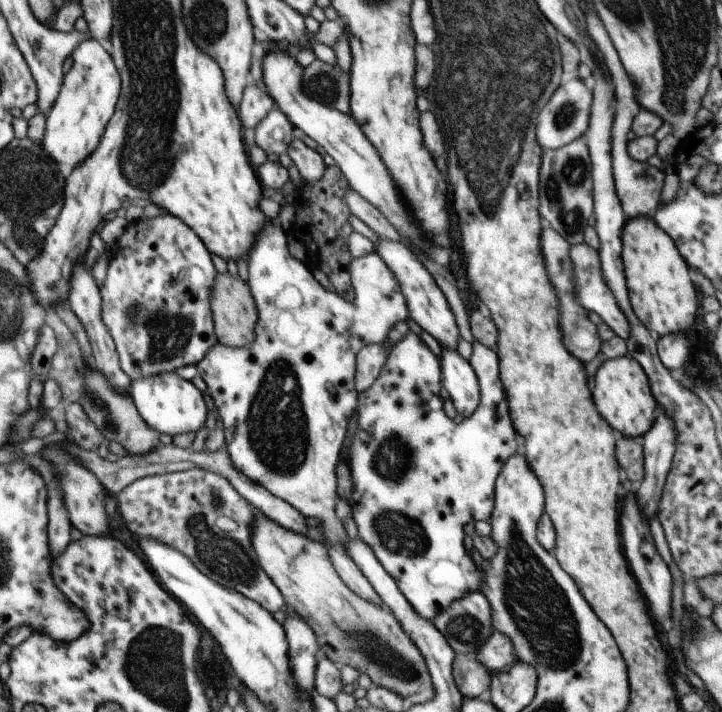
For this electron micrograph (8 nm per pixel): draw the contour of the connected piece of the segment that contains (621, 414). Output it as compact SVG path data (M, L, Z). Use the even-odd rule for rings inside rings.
M619 357L603 360L603 364L595 371L593 377L593 404L597 412L623 438L639 438L651 430L655 398L647 386L647 374L635 359Z

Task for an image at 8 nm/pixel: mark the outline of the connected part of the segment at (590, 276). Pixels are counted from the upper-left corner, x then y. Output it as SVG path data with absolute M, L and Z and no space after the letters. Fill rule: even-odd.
M584 242L572 245L571 251L568 253L572 259L572 267L575 269L576 274L576 299L587 312L595 312L603 320L603 323L611 328L615 335L625 341L630 333L628 319L624 315L624 312L621 312L615 297L612 295L611 289L603 281L599 253Z

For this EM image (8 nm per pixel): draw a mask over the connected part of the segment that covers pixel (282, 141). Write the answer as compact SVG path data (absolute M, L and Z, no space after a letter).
M277 108L271 109L254 126L254 143L265 154L281 154L286 152L287 145L292 141L292 124Z

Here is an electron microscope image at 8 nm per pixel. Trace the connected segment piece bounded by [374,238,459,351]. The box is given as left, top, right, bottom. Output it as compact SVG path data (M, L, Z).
M378 238L375 253L392 270L399 283L403 298L406 302L407 318L413 320L422 331L427 332L434 338L441 349L451 349L456 351L457 340L459 340L459 330L455 326L453 314L445 302L445 296L441 290L435 286L433 278L425 272L425 268L415 260L415 256L399 242L385 242Z

